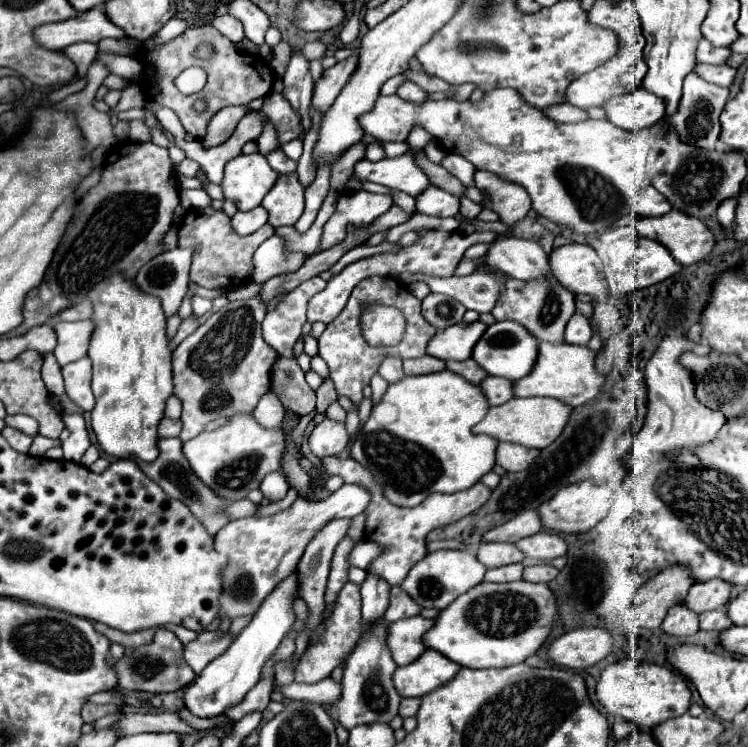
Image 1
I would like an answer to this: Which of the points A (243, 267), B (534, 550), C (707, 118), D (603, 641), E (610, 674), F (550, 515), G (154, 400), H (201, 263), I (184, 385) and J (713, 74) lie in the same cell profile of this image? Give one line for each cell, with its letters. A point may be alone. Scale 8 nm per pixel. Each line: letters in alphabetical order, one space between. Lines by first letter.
A H
B
C
D
E
F
G
I
J

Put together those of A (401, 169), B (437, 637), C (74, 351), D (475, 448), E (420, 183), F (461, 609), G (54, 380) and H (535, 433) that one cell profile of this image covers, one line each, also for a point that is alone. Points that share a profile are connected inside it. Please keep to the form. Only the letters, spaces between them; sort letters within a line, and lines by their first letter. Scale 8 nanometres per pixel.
A E
B F
C
D
G
H

